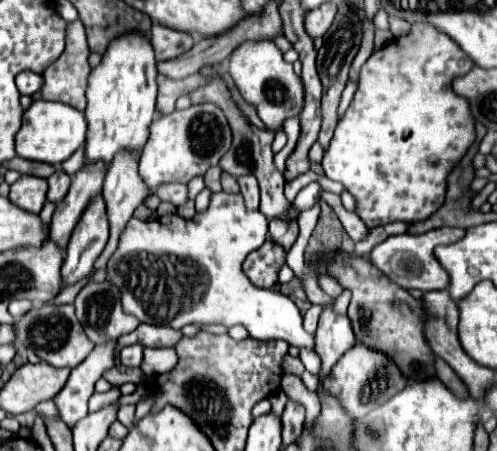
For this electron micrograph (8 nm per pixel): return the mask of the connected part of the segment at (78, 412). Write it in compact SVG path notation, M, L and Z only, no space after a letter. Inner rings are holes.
M118 340L96 346L88 354L88 358L70 372L68 382L56 394L54 404L70 428L74 428L80 418L86 418L88 400L94 394L94 384L102 378L102 374L106 370L116 366L114 364L116 362L116 358L114 358L116 344L118 344Z

